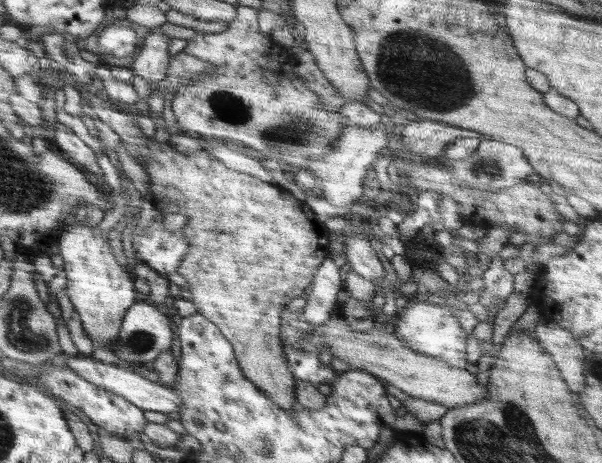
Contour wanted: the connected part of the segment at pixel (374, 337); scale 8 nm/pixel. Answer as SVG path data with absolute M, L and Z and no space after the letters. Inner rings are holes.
M286 308L282 310L280 323L280 336L284 336L284 341L289 346L294 346L298 350L310 350L312 346L319 352L326 346L335 358L343 360L352 369L368 372L411 396L440 402L449 409L474 403L486 397L488 385L480 385L476 375L469 373L467 368L457 368L437 358L419 354L407 347L401 338L397 338L393 330L387 330L379 324L363 332L354 331L344 319L329 320L321 326L311 327L301 312L290 312Z

